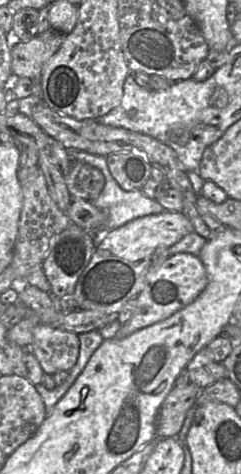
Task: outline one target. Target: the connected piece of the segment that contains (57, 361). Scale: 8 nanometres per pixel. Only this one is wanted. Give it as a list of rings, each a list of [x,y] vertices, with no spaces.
[[[39,323],[33,329],[29,350],[35,355],[44,373],[69,371],[79,356],[78,334]]]

